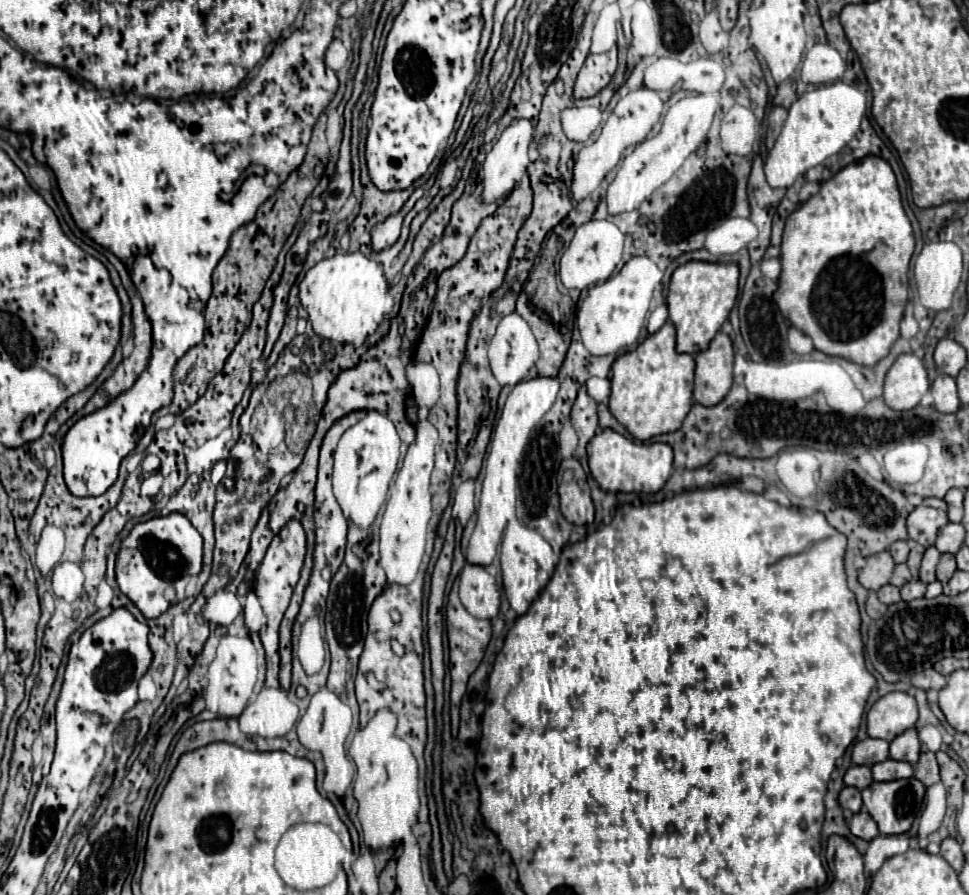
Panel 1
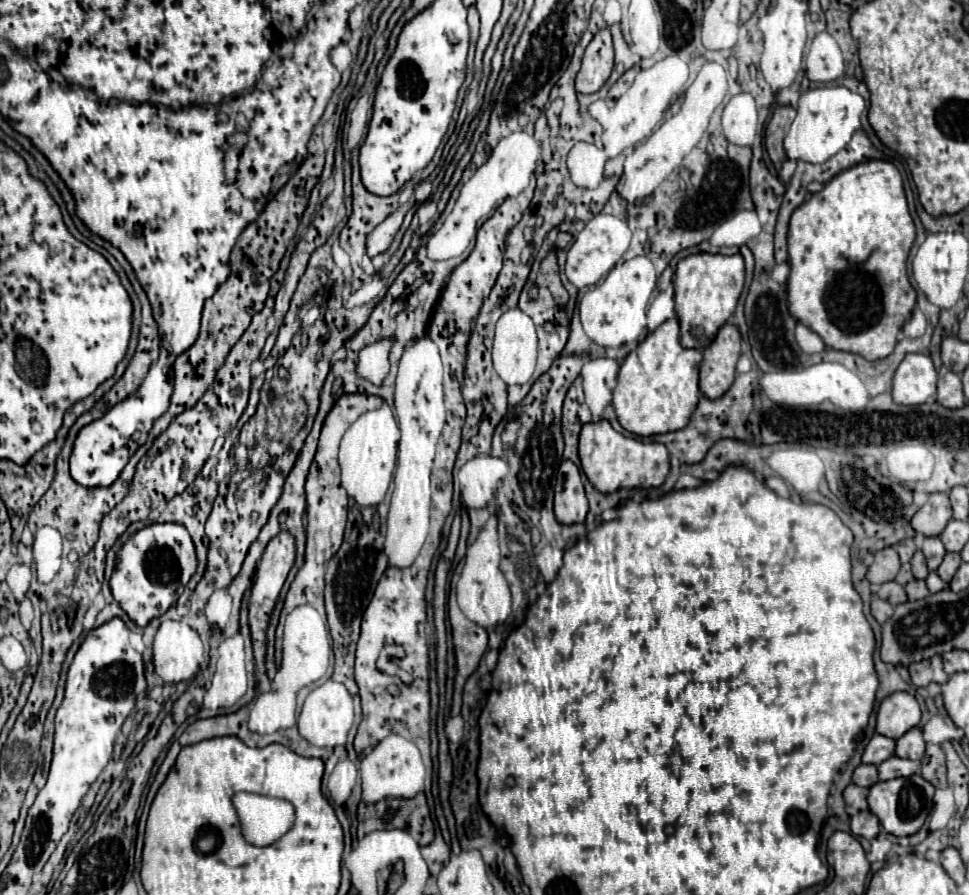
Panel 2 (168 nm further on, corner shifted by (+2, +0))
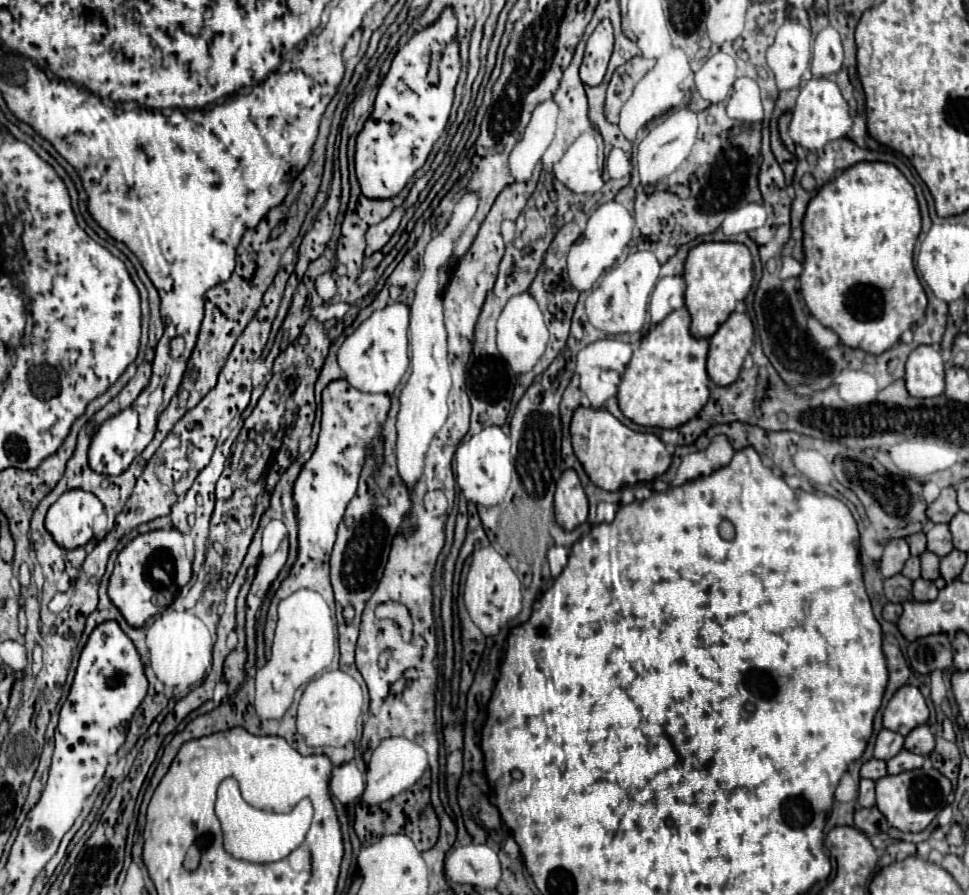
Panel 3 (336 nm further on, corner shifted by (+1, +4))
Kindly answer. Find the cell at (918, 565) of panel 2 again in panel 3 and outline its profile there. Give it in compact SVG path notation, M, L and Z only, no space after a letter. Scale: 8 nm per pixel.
M925 551L921 555L921 577L935 581L939 577L939 561L941 559L937 555L933 555L931 551Z

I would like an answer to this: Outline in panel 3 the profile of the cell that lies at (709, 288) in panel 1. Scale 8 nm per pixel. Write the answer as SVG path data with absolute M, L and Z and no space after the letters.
M701 243L689 251L683 277L687 281L685 305L691 313L691 335L709 339L753 285L751 253L743 243Z

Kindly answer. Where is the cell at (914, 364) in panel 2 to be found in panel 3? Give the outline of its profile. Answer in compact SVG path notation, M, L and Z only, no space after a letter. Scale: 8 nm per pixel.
M919 345L907 359L907 391L913 397L937 397L945 391L945 367L941 353L931 345Z

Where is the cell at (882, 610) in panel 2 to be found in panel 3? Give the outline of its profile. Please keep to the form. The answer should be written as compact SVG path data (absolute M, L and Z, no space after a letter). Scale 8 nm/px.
M887 603L885 609L883 609L883 619L897 623L897 619L901 617L901 611L903 611L903 607L899 603Z

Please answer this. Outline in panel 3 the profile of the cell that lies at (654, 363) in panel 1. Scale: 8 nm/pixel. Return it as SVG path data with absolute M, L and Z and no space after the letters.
M681 307L673 313L669 313L659 325L655 325L641 341L639 349L635 349L631 361L627 363L627 369L621 377L621 385L617 391L619 409L627 419L631 419L637 425L645 427L663 427L663 429L675 429L681 423L687 423L693 419L707 403L709 399L709 375L705 369L709 341L707 339L695 339L689 333L691 317L687 307Z

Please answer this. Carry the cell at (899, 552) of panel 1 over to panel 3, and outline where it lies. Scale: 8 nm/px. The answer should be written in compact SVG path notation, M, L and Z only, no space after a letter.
M917 533L917 535L911 535L907 541L909 541L909 547L911 547L911 555L921 555L921 553L927 549L925 533Z

